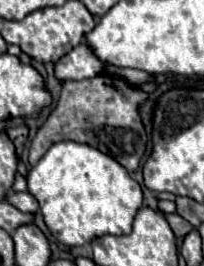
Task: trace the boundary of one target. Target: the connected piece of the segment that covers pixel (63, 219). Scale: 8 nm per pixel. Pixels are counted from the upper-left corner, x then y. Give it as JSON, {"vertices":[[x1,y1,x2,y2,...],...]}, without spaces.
{"vertices":[[75,141,55,143,41,157,41,161,29,171,27,187,29,193,39,201,47,227,65,245,85,245,101,235,129,235,135,213,143,203,143,193,139,183,131,179,131,175,113,157,107,157,105,153,101,153,91,145,83,145]]}

